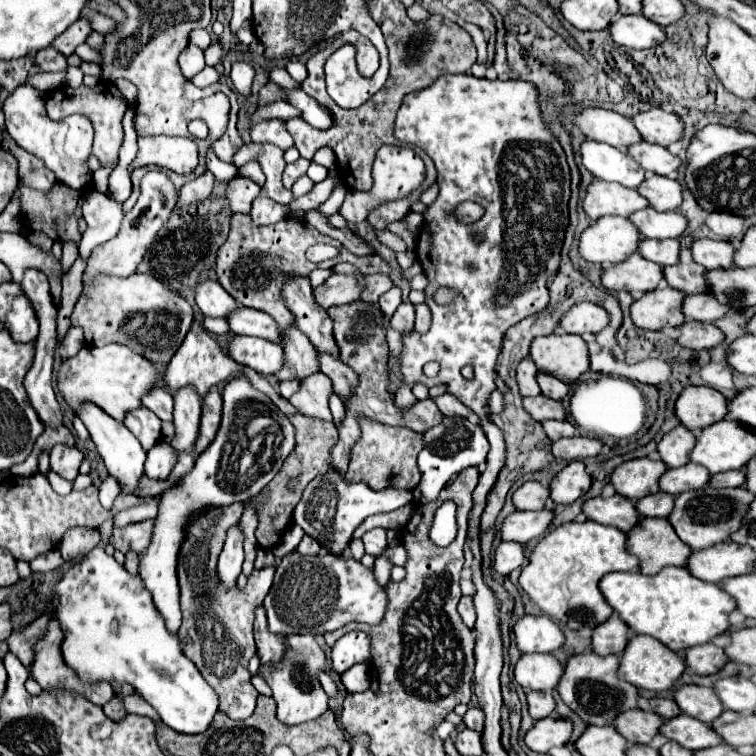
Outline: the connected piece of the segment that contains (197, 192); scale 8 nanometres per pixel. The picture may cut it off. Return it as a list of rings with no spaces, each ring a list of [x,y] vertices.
[[[206,170],[194,182],[188,182],[186,186],[182,186],[178,206],[184,206],[184,200],[204,200],[206,196],[210,196],[212,186],[214,186],[214,174],[210,170]]]

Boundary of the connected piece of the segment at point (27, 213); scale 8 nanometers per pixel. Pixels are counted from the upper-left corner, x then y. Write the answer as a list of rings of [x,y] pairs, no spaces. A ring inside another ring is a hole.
[[[20,184],[20,202],[22,202],[22,218],[30,226],[30,230],[40,230],[48,234],[56,242],[74,240],[78,242],[78,220],[82,216],[82,210],[78,208],[78,198],[84,198],[88,192],[78,192],[72,188],[66,188],[64,184],[56,184],[50,192],[38,192],[24,184]]]

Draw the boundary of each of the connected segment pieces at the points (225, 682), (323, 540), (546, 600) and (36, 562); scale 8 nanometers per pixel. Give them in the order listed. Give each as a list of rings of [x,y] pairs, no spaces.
[[[242,506],[212,508],[198,514],[186,530],[186,540],[178,558],[178,580],[180,580],[180,602],[182,602],[182,626],[178,638],[184,656],[188,656],[204,680],[220,696],[220,710],[234,720],[248,718],[256,708],[258,692],[250,684],[248,660],[256,654],[256,644],[252,638],[254,610],[262,606],[272,578],[274,568],[254,569],[248,577],[244,590],[238,586],[226,588],[216,574],[216,560],[222,550],[226,530],[238,524],[242,516]]]
[[[330,470],[326,476],[318,476],[318,480],[312,480],[312,484],[306,488],[300,504],[294,508],[294,524],[298,524],[308,536],[312,536],[320,546],[330,550],[330,554],[340,556],[344,548],[350,544],[354,530],[372,514],[392,512],[400,506],[406,506],[412,502],[414,496],[410,490],[370,490],[366,484],[346,484],[344,476],[336,470]]]
[[[568,522],[552,532],[548,532],[532,550],[528,564],[522,568],[520,586],[530,596],[530,600],[550,618],[566,624],[570,630],[580,628],[596,628],[598,624],[606,622],[612,616],[612,608],[602,596],[598,582],[608,572],[634,572],[638,570],[638,558],[626,550],[626,534],[614,526],[598,524],[598,522]]]
[[[52,550],[52,552],[46,552],[44,556],[36,556],[32,562],[30,562],[30,568],[34,572],[50,572],[54,568],[60,568],[64,564],[62,556],[58,550]]]

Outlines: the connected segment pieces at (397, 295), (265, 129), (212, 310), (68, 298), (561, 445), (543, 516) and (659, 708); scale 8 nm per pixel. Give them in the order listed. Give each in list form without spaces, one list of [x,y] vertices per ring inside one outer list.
[[[392,286],[388,292],[380,296],[380,308],[386,316],[392,316],[400,304],[402,304],[402,290],[398,286]]]
[[[270,118],[258,124],[252,124],[250,136],[252,136],[252,142],[272,142],[282,150],[288,150],[294,146],[294,140],[286,130],[286,122],[280,118]]]
[[[206,280],[196,286],[196,302],[204,316],[228,318],[236,308],[236,300],[214,280]]]
[[[78,257],[62,277],[61,306],[57,314],[57,339],[61,343],[71,326],[70,316],[82,292],[82,276],[88,259]]]
[[[574,436],[574,438],[562,438],[552,444],[552,452],[556,458],[564,460],[582,460],[588,456],[598,456],[604,442],[598,438],[588,436]]]
[[[516,510],[510,514],[502,524],[502,540],[514,540],[526,544],[534,538],[540,538],[554,520],[552,510],[538,510],[538,512],[520,512]]]
[[[652,698],[652,700],[650,700],[650,704],[652,704],[652,710],[654,710],[654,712],[658,712],[660,716],[664,716],[666,720],[670,720],[670,718],[674,718],[674,716],[678,716],[678,714],[680,714],[680,708],[678,708],[678,704],[676,704],[674,700],[666,700],[666,698]]]

